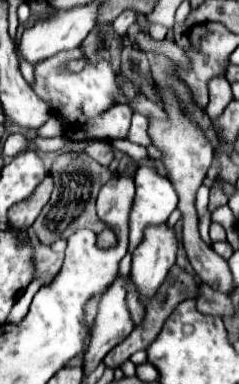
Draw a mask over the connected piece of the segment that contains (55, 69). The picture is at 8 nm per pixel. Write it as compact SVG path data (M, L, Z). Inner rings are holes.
M73 48L73 50L59 52L53 58L47 58L35 66L33 90L51 106L53 112L57 112L67 122L67 128L81 128L89 118L103 114L115 104L113 102L113 94L117 92L115 72L103 58L89 62L79 74L73 74L67 70L69 60L77 60L83 56L85 56L83 50Z

